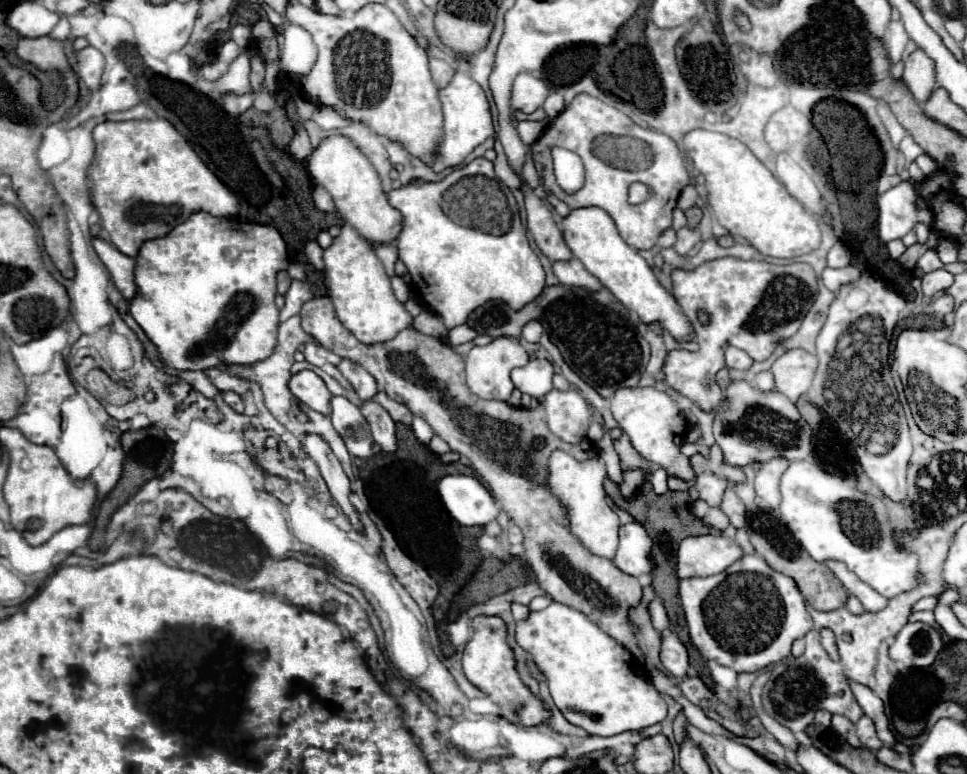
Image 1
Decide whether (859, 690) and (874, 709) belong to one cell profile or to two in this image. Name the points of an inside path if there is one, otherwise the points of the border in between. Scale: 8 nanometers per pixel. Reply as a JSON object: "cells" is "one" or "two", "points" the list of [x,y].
{"cells":"one","points":[[870,699]]}

